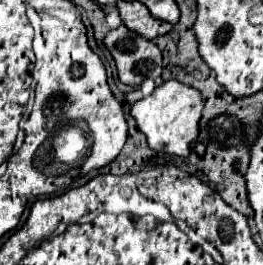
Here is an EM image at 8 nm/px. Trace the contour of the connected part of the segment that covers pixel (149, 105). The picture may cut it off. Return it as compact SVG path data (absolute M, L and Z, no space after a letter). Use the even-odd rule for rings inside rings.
M168 80L160 86L156 86L156 90L150 96L138 100L130 110L138 128L146 134L148 146L156 152L166 152L166 154L174 154L174 156L190 154L192 144L198 138L200 112L202 112L200 92L190 86L184 86L178 80Z

